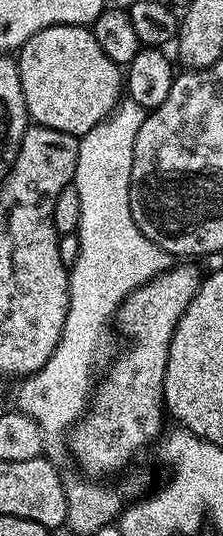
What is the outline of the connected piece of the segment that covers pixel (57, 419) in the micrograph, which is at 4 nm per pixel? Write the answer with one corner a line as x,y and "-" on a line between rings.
120,100
115,112
79,138
73,182
80,195
79,254
77,263
69,269
67,294
71,298
53,355
49,355
49,361
41,371
22,378
17,405
18,412
29,415
29,419
41,427
48,442
59,441
62,437
64,440
70,434
76,420
86,413
91,400
95,365
106,366
116,356
111,321
113,325
119,304
137,287
152,281
173,264
171,254
142,233
131,214
129,187
133,147
139,122
147,115
148,110
132,105
128,100

